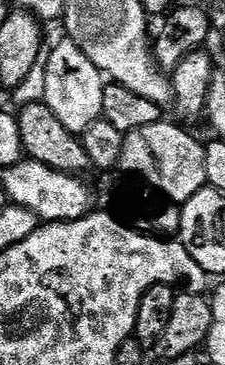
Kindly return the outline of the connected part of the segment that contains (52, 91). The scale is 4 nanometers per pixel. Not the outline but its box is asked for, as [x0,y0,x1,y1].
[43,39,106,135]

